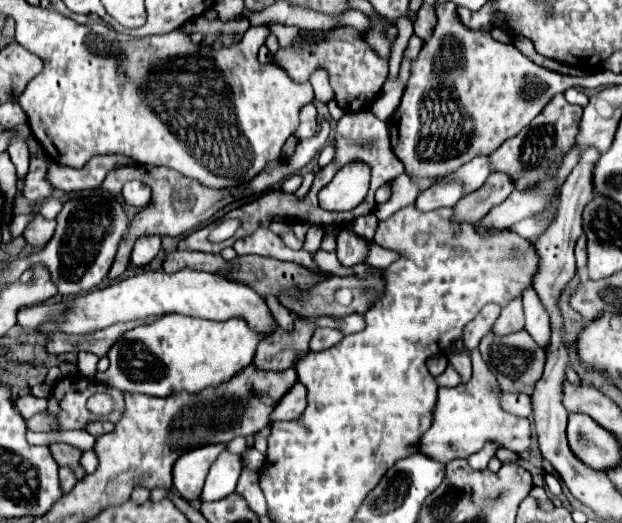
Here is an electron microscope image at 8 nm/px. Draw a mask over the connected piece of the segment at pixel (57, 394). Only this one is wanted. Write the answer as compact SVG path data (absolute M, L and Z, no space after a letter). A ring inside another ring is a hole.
M84 378L80 382L56 382L48 398L48 412L58 420L60 430L82 430L90 420L116 422L124 410L124 394L112 386L92 386ZM92 394L108 394L114 400L114 410L108 416L92 414L86 402Z

